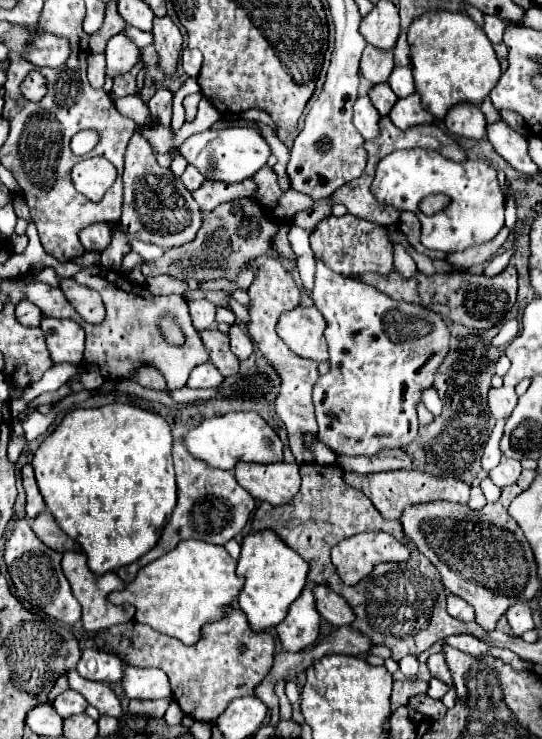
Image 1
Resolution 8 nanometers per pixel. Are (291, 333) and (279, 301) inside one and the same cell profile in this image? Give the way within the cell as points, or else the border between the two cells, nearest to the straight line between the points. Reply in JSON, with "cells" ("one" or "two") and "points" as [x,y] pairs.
{"cells":"two","points":[[300,306],[281,314],[276,327],[277,334],[297,356],[315,360],[315,362],[328,361]]}

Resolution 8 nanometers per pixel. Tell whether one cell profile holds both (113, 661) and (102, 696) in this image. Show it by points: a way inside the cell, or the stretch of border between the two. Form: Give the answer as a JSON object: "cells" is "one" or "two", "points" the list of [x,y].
{"cells":"two","points":[[76,669],[76,671],[83,678],[97,682],[104,682],[113,687]]}

